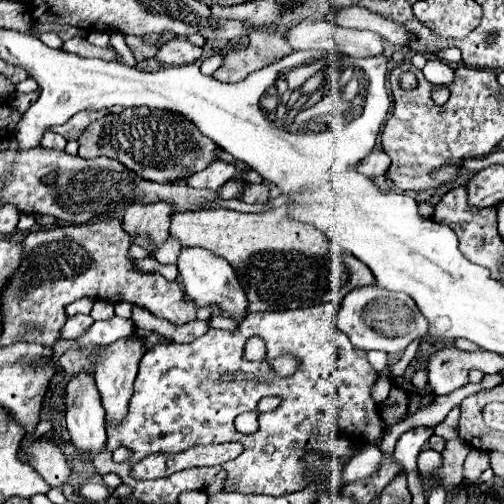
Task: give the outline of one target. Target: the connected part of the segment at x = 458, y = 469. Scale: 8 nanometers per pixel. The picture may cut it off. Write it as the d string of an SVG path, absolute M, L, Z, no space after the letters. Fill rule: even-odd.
M450 439L444 447L444 451L440 453L442 455L442 467L432 471L432 473L422 473L418 471L420 479L422 479L422 491L424 491L424 497L428 497L428 491L432 485L440 485L446 489L446 493L452 493L460 481L464 479L462 475L462 463L468 455L470 447L462 443L462 439Z

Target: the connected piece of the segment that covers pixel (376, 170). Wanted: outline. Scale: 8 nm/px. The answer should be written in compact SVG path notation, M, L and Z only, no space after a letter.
M376 149L372 151L366 159L362 159L356 169L366 175L366 177L374 177L374 175L386 175L388 171L388 165L390 165L390 159L388 155L382 151L382 149Z

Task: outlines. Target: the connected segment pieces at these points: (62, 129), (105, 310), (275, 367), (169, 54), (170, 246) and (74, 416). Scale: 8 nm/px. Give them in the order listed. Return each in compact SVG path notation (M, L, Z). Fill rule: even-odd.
M82 111L71 117L68 123L50 127L50 130L66 137L66 140L76 139L82 135L82 131L88 127L88 123L100 119L104 113L108 113L108 111Z
M98 299L98 301L94 301L90 315L92 315L92 319L110 319L110 317L114 317L114 303Z
M280 355L276 359L270 359L268 363L270 363L272 371L276 371L278 375L284 375L284 377L292 375L298 369L298 359L294 355Z
M172 39L158 49L154 59L164 67L164 65L196 63L200 57L202 57L202 49L192 45L188 39Z
M169 236L160 247L154 247L152 253L156 255L156 259L158 259L160 263L174 263L174 261L178 259L180 249L181 245L179 242L172 236Z
M80 371L68 381L66 389L66 423L72 445L84 455L104 449L104 407L94 377Z

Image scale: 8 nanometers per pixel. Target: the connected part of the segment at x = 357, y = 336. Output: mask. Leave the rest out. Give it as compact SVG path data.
M376 285L358 287L344 297L338 313L338 327L356 347L364 351L380 349L386 353L404 351L414 339L426 337L428 331L428 323L424 321L424 317L420 315L420 311L408 295L392 293Z

